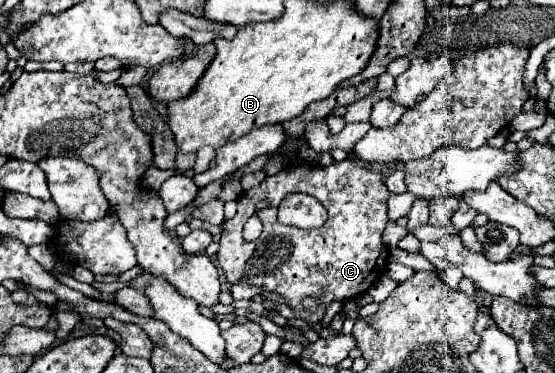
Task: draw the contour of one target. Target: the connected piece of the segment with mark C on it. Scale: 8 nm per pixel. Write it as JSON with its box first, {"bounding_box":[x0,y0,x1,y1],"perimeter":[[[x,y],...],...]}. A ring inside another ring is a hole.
{"bounding_box":[216,159,388,323],"perimeter":[[[350,159],[328,167],[292,165],[278,175],[266,177],[262,185],[246,191],[238,199],[236,217],[224,221],[216,259],[232,285],[248,283],[276,293],[286,299],[296,317],[306,323],[320,323],[332,301],[346,301],[366,293],[386,271],[388,247],[380,239],[388,223],[386,199],[388,189],[380,175],[358,167]],[[288,193],[308,193],[318,197],[318,201],[330,211],[326,225],[314,231],[280,225],[276,221],[276,209]],[[262,199],[268,201],[268,207],[256,209]],[[250,215],[258,215],[264,223],[260,237],[254,241],[246,241],[242,235],[244,223]],[[304,295],[320,297],[320,309],[316,313],[302,309],[300,301]]]}

